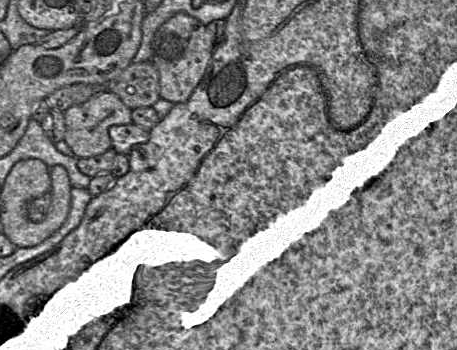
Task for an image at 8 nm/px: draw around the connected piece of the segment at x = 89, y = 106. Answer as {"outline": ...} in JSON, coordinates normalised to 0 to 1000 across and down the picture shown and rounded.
{"outline":[[[225,257],[197,277],[188,291],[151,306],[138,320],[142,343],[140,403],[166,451],[206,449],[245,423],[239,366],[247,357],[289,351],[289,311],[278,306],[258,274]]]}

